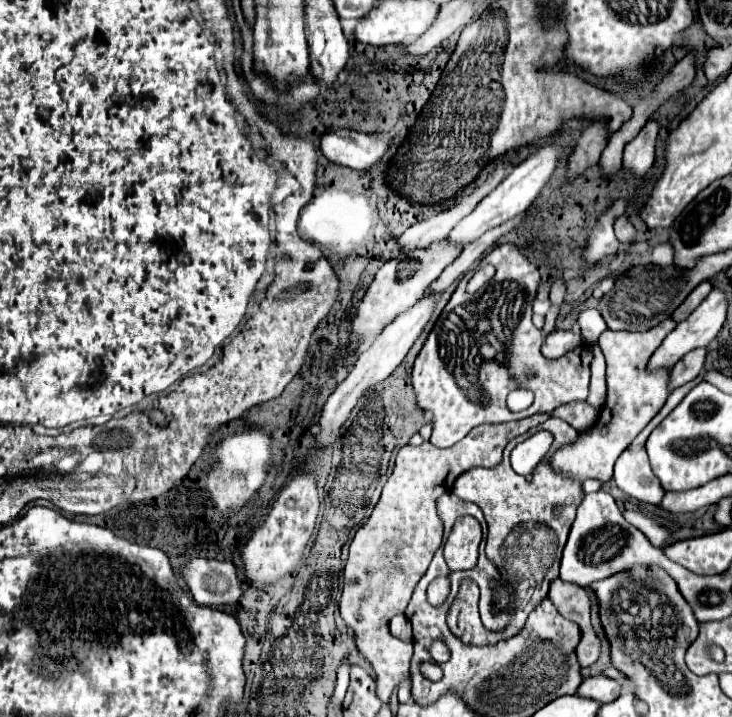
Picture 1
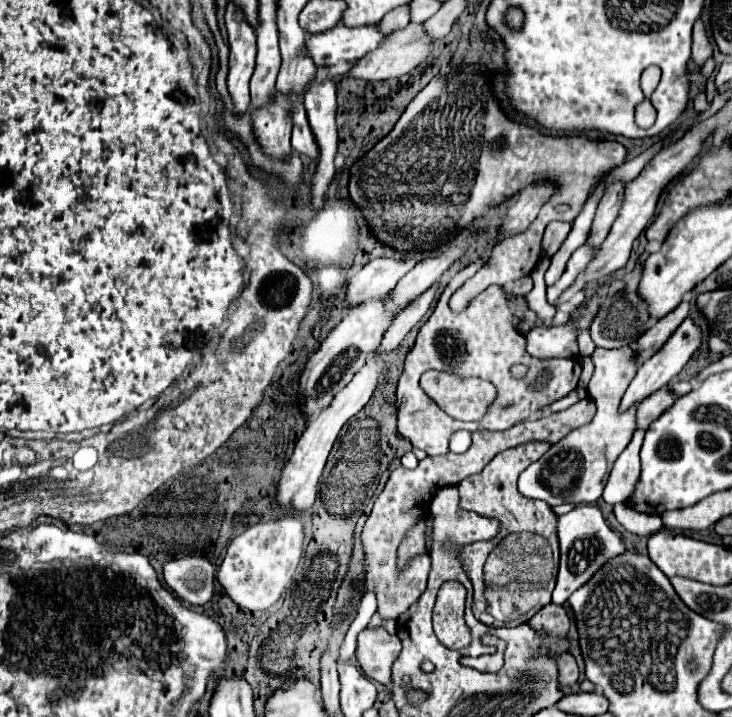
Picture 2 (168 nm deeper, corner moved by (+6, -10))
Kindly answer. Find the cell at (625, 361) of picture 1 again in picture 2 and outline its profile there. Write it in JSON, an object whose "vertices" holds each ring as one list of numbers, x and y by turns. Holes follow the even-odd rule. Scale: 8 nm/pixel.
{"vertices":[[626,345,622,349,602,349,596,347,592,353,594,375,588,385,588,395,598,403,598,411,594,419,574,429,562,441,552,445,536,463,532,463,518,479,518,491,530,499,542,499,552,507,562,503,596,503,602,495,602,487,606,485,606,475,610,475,610,467,614,459,626,449,634,431,636,431,636,409,638,403,620,413,620,399,636,375,636,347]]}

